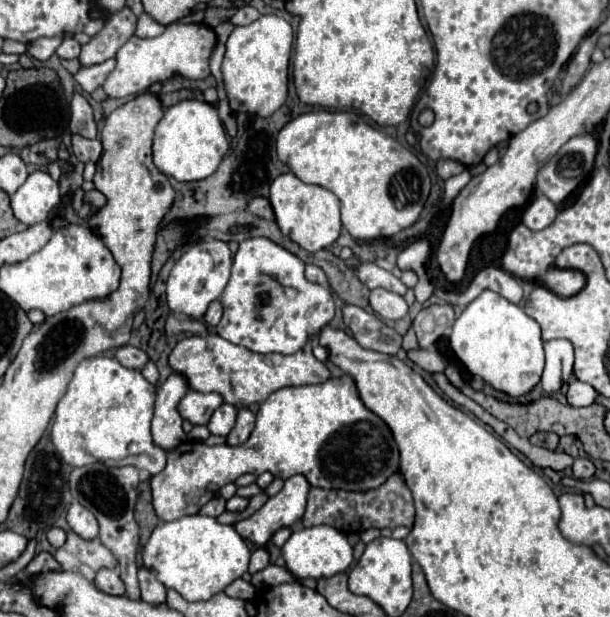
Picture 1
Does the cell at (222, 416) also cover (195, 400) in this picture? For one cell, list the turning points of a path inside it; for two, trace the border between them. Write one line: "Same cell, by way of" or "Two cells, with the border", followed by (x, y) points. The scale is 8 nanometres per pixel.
Two cells, with the border (207, 425), (207, 423), (209, 423), (209, 419), (211, 419), (211, 415), (213, 415), (213, 411), (215, 411), (217, 407), (220, 407), (224, 402)

